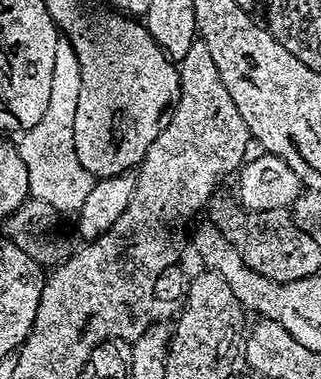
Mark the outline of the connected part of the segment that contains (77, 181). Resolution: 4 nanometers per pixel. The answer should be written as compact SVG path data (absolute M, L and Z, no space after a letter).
M61 40L57 44L57 56L53 56L53 80L49 87L49 108L45 108L45 116L33 124L22 135L23 139L18 139L19 156L26 166L27 172L27 192L31 198L37 198L49 204L60 215L74 215L85 204L85 198L90 195L95 187L96 179L77 160L77 148L73 142L73 120L77 117L77 99L81 97L81 68L75 55L75 49L70 42Z

